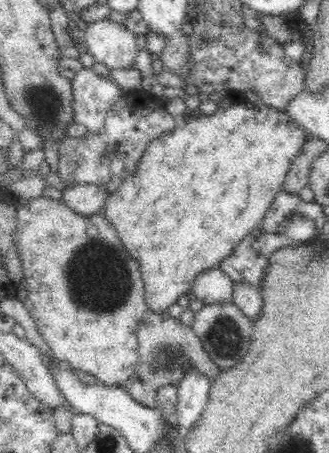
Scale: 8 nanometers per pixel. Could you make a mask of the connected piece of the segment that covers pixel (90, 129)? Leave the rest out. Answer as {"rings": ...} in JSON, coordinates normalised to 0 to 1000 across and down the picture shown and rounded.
{"rings":[[[252,148],[216,177],[225,267],[252,274],[264,296],[319,291],[325,247],[377,203],[334,166],[301,166],[277,148]]]}

